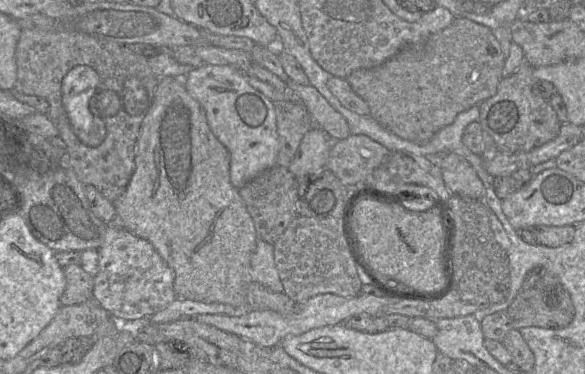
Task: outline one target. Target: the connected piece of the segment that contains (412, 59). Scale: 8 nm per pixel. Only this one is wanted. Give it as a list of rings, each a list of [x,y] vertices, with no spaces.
[[[456,16],[449,26],[425,41],[402,48],[376,67],[355,70],[345,79],[367,102],[370,116],[381,126],[402,139],[424,145],[459,113],[496,94],[504,63],[491,29]]]

